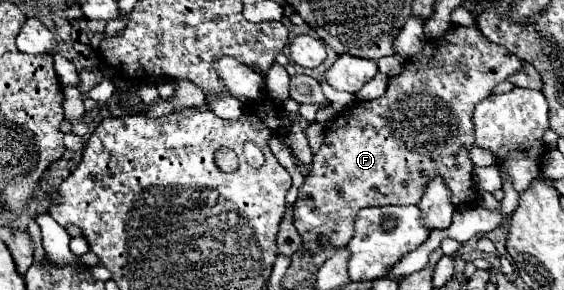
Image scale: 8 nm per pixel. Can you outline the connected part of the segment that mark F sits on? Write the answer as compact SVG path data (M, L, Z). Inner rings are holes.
M454 26L444 38L428 40L420 54L406 60L402 74L388 80L388 90L380 98L356 102L352 108L338 112L326 126L324 144L314 154L312 174L304 180L304 186L298 188L294 224L304 240L304 248L308 252L316 252L318 236L326 236L336 248L348 244L354 234L354 218L358 216L358 210L388 204L418 204L424 184L434 176L442 176L446 180L456 206L474 204L478 192L472 182L474 164L468 156L474 146L474 106L488 98L496 84L504 82L522 66L522 58L498 44L488 42L476 26Z

